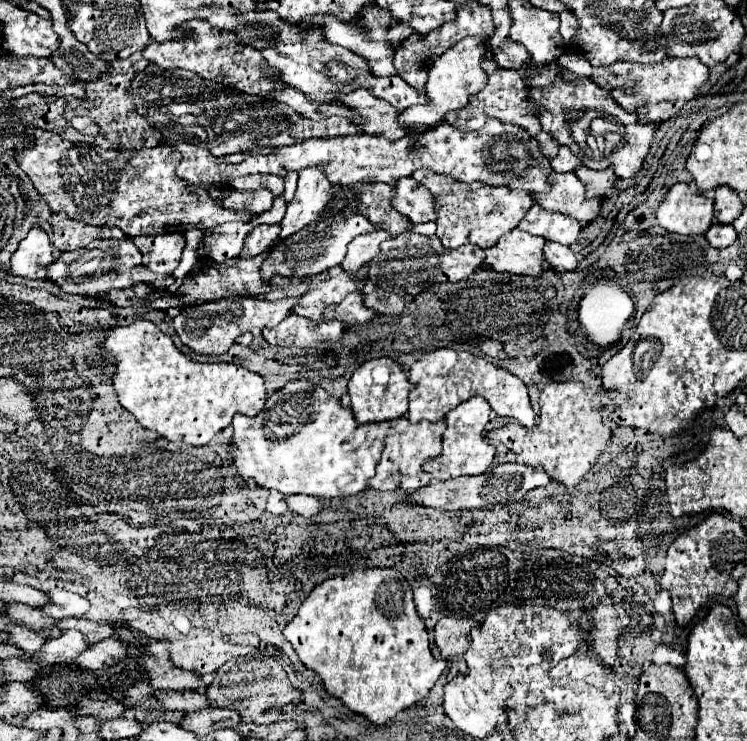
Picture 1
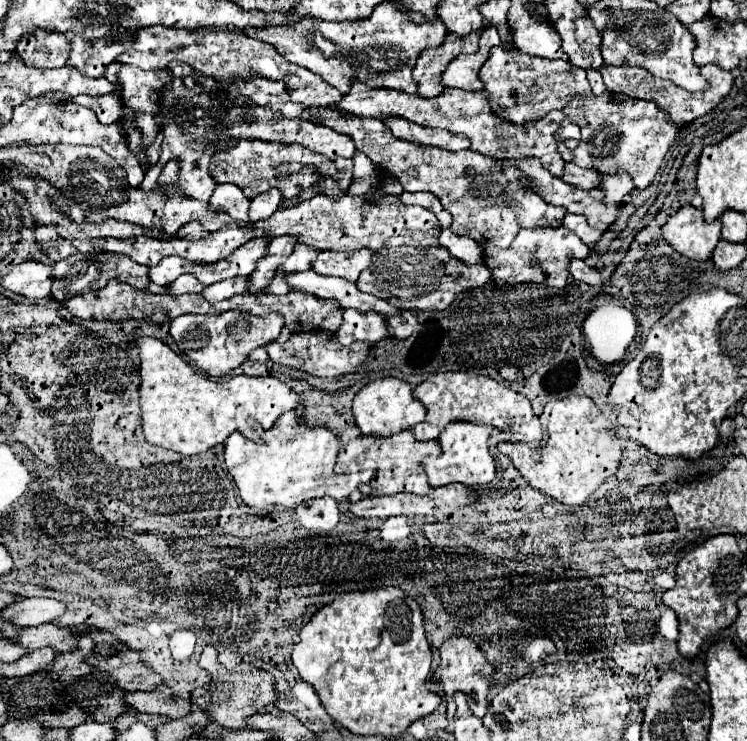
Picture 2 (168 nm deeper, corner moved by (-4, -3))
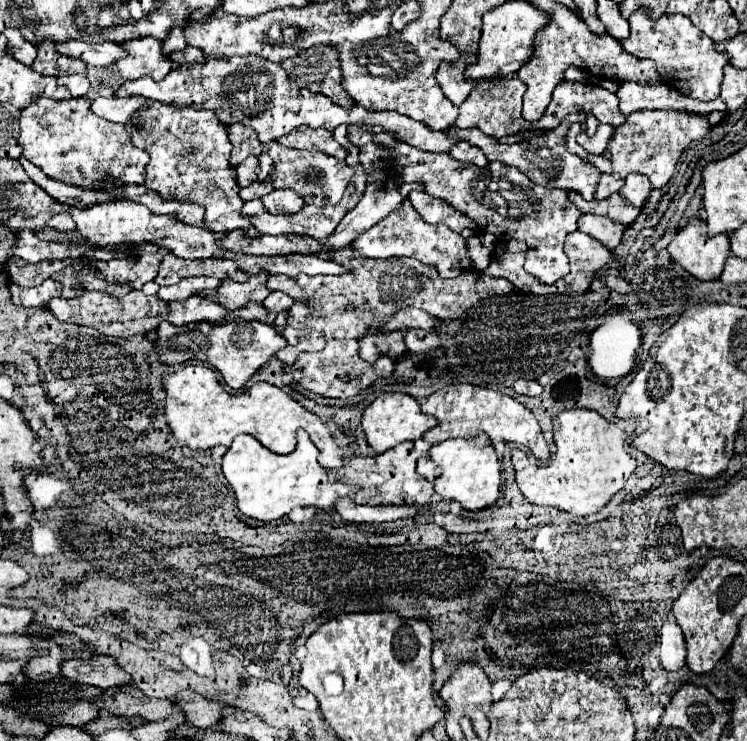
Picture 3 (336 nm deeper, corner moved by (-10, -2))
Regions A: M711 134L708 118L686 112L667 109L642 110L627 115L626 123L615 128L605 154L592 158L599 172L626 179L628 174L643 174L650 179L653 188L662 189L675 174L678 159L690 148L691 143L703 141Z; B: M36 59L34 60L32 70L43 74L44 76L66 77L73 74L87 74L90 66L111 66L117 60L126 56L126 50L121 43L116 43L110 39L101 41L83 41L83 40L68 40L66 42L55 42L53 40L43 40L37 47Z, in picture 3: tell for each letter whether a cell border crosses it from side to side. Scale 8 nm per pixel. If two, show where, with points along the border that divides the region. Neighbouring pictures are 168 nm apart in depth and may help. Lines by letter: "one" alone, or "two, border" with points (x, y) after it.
A: one
B: two, border (55, 43), (54, 48), (57, 51), (64, 55), (78, 58), (86, 65)

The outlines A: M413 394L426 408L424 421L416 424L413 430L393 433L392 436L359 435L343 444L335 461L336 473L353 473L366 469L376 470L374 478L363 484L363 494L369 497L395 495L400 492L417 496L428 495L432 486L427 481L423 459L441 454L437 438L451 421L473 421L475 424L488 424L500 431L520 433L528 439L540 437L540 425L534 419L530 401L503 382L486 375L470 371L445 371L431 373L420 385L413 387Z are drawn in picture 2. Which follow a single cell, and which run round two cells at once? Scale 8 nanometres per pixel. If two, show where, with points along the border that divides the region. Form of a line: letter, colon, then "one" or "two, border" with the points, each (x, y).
A: two, border (413, 430), (412, 434), (419, 440), (436, 440)

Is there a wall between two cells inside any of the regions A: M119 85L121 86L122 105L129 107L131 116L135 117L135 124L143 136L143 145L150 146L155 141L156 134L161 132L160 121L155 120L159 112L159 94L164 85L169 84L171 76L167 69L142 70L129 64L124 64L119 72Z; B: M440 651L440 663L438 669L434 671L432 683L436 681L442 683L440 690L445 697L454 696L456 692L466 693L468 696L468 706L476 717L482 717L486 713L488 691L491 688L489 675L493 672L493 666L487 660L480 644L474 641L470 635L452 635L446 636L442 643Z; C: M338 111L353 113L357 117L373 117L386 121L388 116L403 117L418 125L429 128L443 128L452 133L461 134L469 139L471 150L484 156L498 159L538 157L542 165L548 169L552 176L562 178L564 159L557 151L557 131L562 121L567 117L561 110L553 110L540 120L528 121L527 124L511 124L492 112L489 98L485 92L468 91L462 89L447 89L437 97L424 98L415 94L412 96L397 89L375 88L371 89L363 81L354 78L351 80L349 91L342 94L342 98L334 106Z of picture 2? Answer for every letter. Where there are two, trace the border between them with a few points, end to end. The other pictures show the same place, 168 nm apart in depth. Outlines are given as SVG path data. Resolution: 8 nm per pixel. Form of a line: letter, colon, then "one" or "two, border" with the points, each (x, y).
A: one
B: one
C: one

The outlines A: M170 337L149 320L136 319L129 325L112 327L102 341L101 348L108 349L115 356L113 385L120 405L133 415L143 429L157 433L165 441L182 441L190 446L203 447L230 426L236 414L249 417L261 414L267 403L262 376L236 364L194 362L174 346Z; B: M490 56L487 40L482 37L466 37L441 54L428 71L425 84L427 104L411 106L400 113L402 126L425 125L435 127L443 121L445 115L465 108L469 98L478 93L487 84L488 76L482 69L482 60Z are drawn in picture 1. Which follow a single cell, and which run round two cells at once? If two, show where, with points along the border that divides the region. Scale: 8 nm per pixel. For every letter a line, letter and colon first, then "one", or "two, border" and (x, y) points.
A: one
B: one

